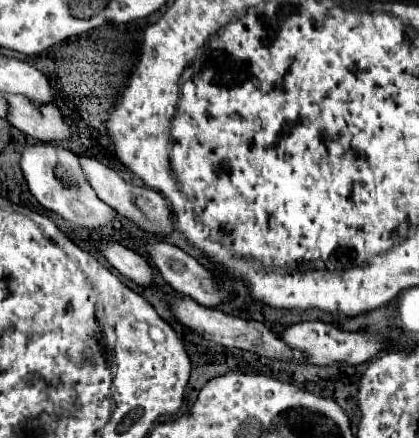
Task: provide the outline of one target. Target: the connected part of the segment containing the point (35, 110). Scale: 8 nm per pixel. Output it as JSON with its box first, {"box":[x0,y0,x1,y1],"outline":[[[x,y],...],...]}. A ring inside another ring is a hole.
{"box":[2,94,68,142],"outline":[[[20,94],[2,96],[8,102],[6,120],[18,130],[42,142],[64,140],[68,136],[68,126],[64,124],[64,118],[54,104],[34,106],[34,102],[28,102],[28,98]]]}

